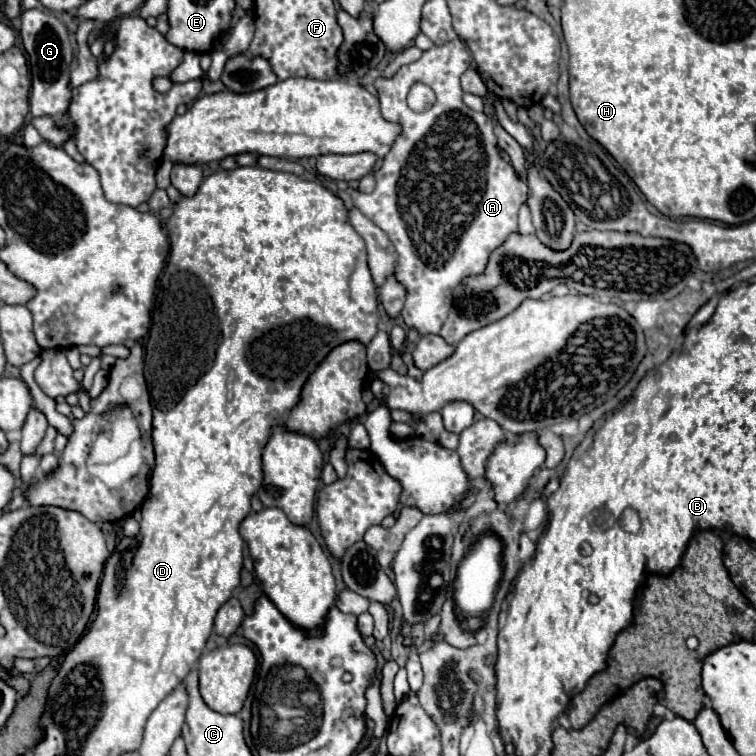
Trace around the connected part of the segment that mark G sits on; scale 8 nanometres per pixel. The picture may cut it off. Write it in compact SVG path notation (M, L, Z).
M25 10L21 14L21 38L29 54L31 64L31 98L29 110L31 116L57 116L67 112L71 90L69 90L69 66L73 62L73 46L67 34L65 24L43 10Z

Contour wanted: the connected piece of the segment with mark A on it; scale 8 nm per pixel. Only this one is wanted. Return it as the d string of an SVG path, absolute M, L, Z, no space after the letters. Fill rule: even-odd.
M455 38L447 44L433 46L423 52L423 56L407 66L401 66L393 78L377 78L375 86L379 92L381 114L385 120L401 126L393 148L383 158L383 166L375 172L377 186L371 194L351 192L353 206L359 208L371 222L375 222L393 242L397 252L395 278L407 290L405 306L401 318L407 328L423 334L437 334L447 320L451 306L451 292L461 282L461 278L483 272L489 252L495 250L507 234L517 230L517 212L523 202L527 202L527 184L517 176L513 166L503 160L497 150L497 138L493 134L493 124L485 112L473 112L463 102L463 90L459 84L461 74L471 66L471 54L467 46ZM415 82L423 82L437 94L437 104L427 112L413 112L407 106L407 92Z

